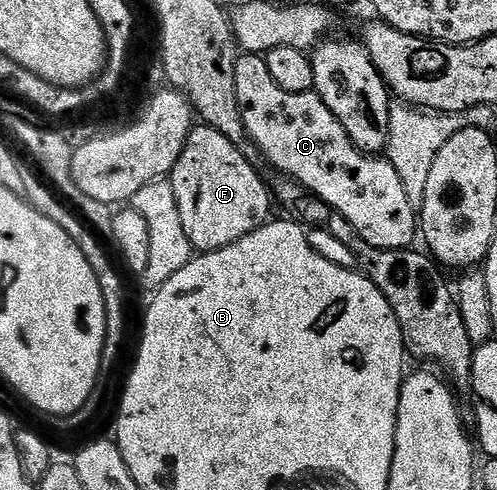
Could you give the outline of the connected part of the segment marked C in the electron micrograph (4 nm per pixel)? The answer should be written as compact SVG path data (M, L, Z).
M243 52L236 63L236 99L240 107L240 115L244 119L246 134L257 144L262 152L265 164L271 165L283 177L290 177L319 197L335 213L339 213L364 239L364 243L372 243L377 249L409 249L415 244L420 233L420 221L412 203L408 203L408 195L404 192L404 183L400 183L400 175L396 175L396 167L382 155L367 155L359 151L352 143L348 131L328 111L317 93L289 93L272 79L268 72L265 56L257 53Z

